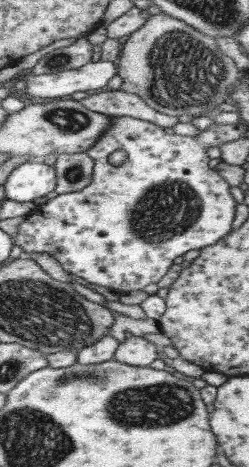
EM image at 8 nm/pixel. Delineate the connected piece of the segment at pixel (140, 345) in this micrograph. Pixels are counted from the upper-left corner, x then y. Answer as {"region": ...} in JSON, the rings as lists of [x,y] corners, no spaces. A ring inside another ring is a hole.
{"region":[[[131,336],[118,343],[113,360],[132,366],[149,366],[158,357],[156,346],[143,337]]]}

